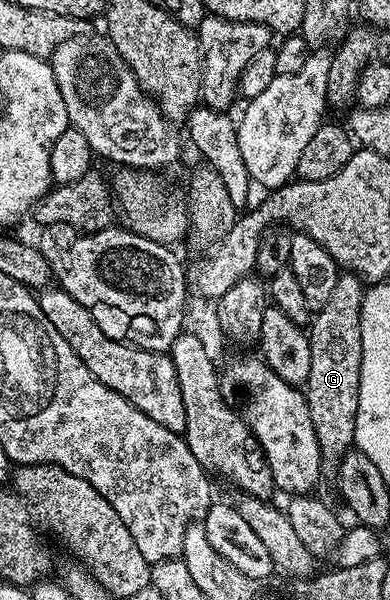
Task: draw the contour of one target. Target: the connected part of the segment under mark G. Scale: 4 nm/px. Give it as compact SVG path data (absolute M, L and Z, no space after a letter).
M338 274L335 289L323 309L308 324L311 345L311 373L304 385L311 425L319 441L321 469L326 476L336 476L337 467L346 451L354 446L355 417L359 409L359 373L363 361L361 340L361 306L367 290L357 275Z

